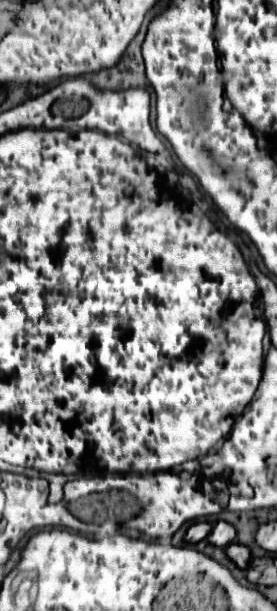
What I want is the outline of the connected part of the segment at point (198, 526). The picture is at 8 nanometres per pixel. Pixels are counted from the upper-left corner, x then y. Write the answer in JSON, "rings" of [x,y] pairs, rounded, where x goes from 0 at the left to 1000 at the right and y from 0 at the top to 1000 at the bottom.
{"rings":[[[700,856],[700,859],[671,869],[671,889],[715,889],[715,885],[744,882],[758,869],[765,869],[765,859],[758,859],[758,856]]]}

